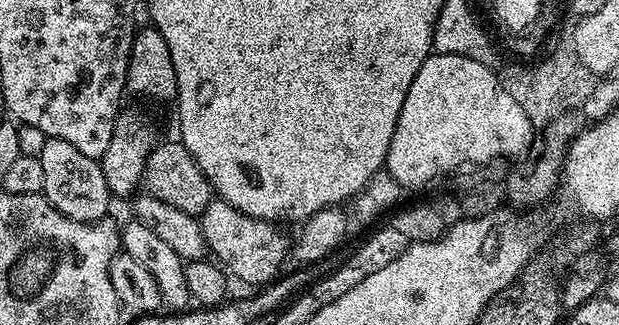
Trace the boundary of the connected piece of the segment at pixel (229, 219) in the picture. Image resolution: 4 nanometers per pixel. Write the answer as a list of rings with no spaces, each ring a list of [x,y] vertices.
[[[213,199],[209,207],[199,217],[199,226],[205,235],[205,243],[210,256],[232,278],[244,281],[251,287],[266,287],[280,276],[279,268],[283,260],[289,257],[289,241],[283,238],[278,224],[270,221],[259,221],[256,217],[237,211],[232,205],[222,199]]]

